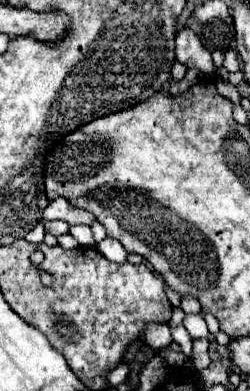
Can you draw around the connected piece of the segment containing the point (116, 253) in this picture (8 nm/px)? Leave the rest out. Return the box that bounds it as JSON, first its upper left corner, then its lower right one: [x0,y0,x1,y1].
[96,237,128,263]

